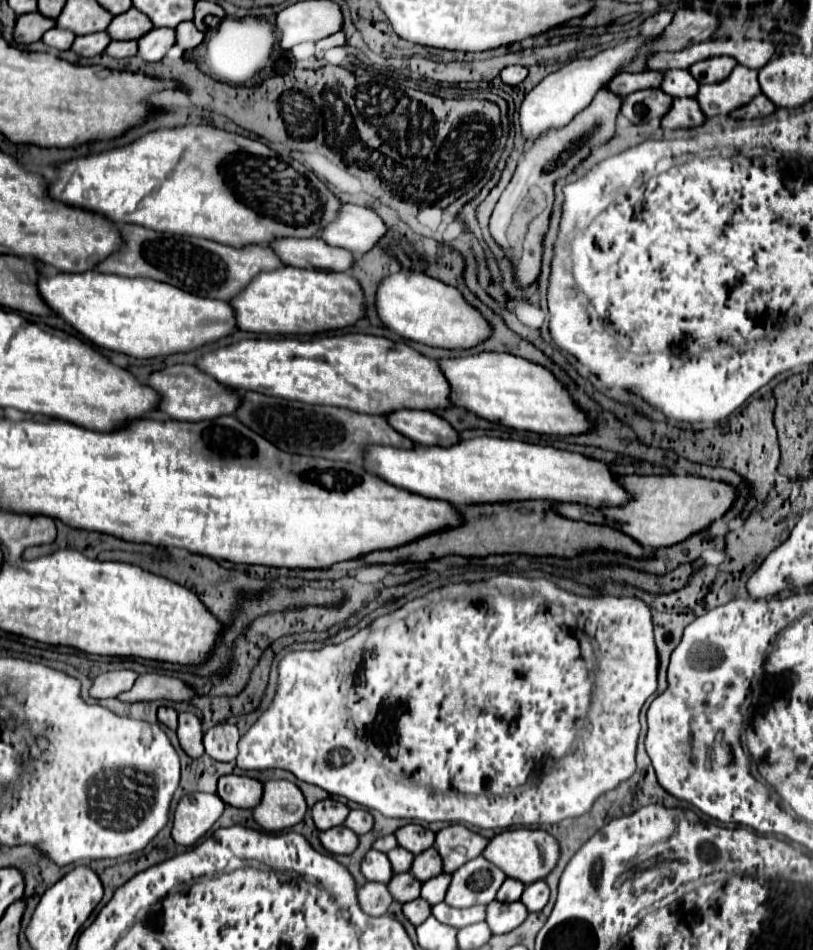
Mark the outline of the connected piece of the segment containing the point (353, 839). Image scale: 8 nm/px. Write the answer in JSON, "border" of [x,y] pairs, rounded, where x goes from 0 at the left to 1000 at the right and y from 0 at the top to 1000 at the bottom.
{"border":[[[408,871],[403,875],[394,875],[391,883],[396,892],[411,900],[431,900],[440,892],[440,879],[433,877],[428,871]]]}

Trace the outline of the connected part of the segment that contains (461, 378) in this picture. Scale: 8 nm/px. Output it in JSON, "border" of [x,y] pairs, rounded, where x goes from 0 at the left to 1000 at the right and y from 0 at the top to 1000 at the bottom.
{"border":[[[585,372],[561,378],[539,378],[539,386],[554,403],[554,424],[558,428],[571,428],[573,433],[598,443],[615,445],[637,454],[657,454],[664,458],[713,458],[726,452],[726,443],[704,424],[694,405],[667,384],[659,384],[627,372]]]}

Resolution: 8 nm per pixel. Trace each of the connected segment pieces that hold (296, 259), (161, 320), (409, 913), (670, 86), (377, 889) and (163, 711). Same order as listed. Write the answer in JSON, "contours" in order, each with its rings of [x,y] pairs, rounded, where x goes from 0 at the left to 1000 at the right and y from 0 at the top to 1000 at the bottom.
{"contours":[[[[344,249],[330,258],[349,279],[379,281],[379,283],[416,283],[426,285],[426,279],[435,275],[433,266],[401,258],[391,249],[367,252],[367,249]]],[[[103,285],[103,287],[69,287],[64,292],[52,289],[47,296],[47,308],[54,319],[76,334],[86,344],[101,351],[111,361],[145,369],[170,378],[185,378],[192,374],[209,374],[219,369],[236,369],[251,361],[266,359],[280,353],[288,342],[288,332],[278,317],[253,315],[244,311],[234,311],[219,302],[194,298],[180,292],[153,292],[153,289],[130,289],[121,285]]],[[[509,946],[509,948],[502,948],[494,953],[494,959],[499,963],[499,967],[507,972],[507,974],[514,974],[514,972],[522,972],[526,965],[529,965],[529,953],[522,948],[522,946]]],[[[822,73],[817,75],[812,92],[824,102],[854,102],[859,98],[861,87],[849,79],[846,73]]],[[[450,929],[440,934],[440,951],[450,963],[472,963],[482,951],[480,938],[472,929]]],[[[197,744],[194,746],[194,757],[209,765],[209,767],[216,767],[216,757],[219,757],[219,751],[212,746],[212,744]]]]}

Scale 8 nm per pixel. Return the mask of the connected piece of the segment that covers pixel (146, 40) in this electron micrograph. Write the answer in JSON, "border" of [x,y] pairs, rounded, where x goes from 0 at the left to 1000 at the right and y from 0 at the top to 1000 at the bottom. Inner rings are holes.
{"border":[[[187,31],[170,41],[170,58],[177,64],[197,64],[214,47],[214,31]]]}

